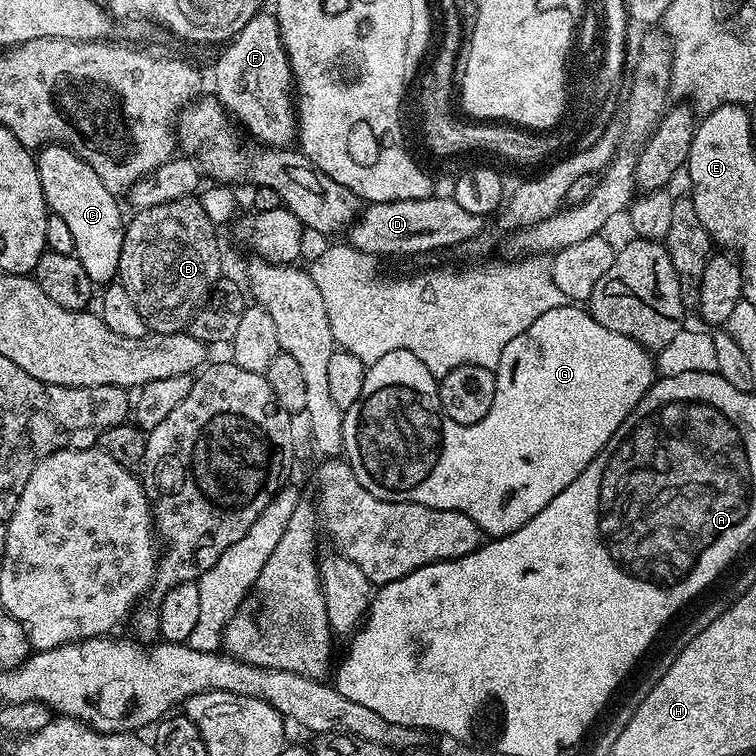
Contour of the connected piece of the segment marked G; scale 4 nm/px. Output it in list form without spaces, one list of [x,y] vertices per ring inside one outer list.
[[[580,306],[546,310],[546,314],[542,314],[542,318],[534,322],[534,326],[518,334],[518,338],[514,338],[514,342],[510,342],[510,346],[502,350],[502,358],[494,371],[496,389],[494,390],[494,402],[490,406],[490,414],[486,414],[486,418],[482,418],[482,422],[477,424],[459,424],[440,411],[434,377],[430,374],[430,370],[426,370],[421,360],[414,358],[414,354],[410,354],[410,350],[390,350],[390,354],[382,354],[378,362],[367,365],[362,382],[362,394],[358,394],[358,402],[354,402],[354,406],[343,409],[343,455],[354,470],[354,478],[358,478],[358,482],[362,482],[362,486],[366,486],[366,490],[370,490],[374,498],[382,498],[386,502],[421,504],[443,512],[461,512],[479,526],[485,537],[509,536],[511,532],[518,530],[526,522],[530,522],[530,518],[534,518],[538,510],[550,506],[550,502],[554,502],[554,498],[558,498],[558,494],[562,494],[562,490],[566,490],[566,486],[570,486],[570,482],[574,482],[574,478],[578,478],[578,474],[582,474],[582,470],[586,470],[586,466],[594,462],[594,458],[606,446],[606,442],[610,442],[618,426],[622,426],[622,422],[632,413],[634,406],[638,406],[638,402],[642,402],[644,395],[651,390],[658,376],[651,351],[624,334],[599,325],[590,312]]]

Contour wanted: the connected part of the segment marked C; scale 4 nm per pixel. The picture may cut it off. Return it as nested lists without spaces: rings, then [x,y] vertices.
[[[50,144],[39,149],[36,156],[36,169],[48,207],[53,213],[61,215],[70,226],[74,238],[74,255],[82,262],[82,266],[86,266],[86,274],[90,274],[93,285],[107,286],[113,283],[118,276],[126,227],[126,216],[120,213],[120,204],[116,201],[119,199],[101,182],[98,174],[94,174],[94,170],[85,160],[79,160],[72,153],[72,149],[64,147],[63,144]]]

